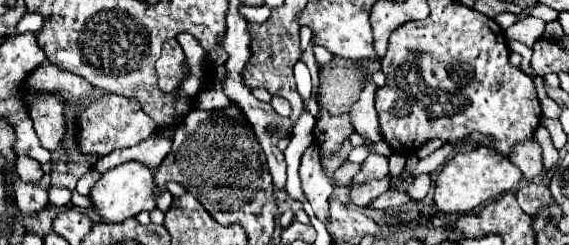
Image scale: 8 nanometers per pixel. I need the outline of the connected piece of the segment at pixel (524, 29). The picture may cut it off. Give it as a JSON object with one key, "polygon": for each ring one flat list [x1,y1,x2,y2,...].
{"polygon":[[524,17,518,23,514,23,510,29,506,29,508,39,516,39,532,49,532,45,542,37,546,23,536,17]]}

